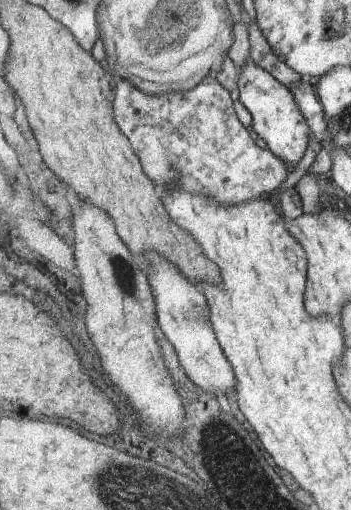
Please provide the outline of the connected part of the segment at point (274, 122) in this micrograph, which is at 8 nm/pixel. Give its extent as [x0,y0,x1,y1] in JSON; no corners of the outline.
[238,54,310,168]

